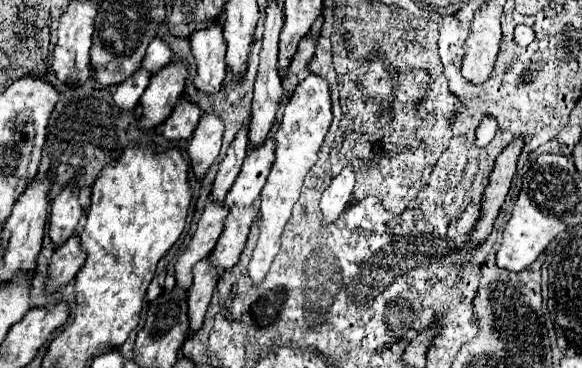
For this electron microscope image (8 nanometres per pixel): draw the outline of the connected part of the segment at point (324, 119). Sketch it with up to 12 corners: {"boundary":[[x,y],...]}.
{"boundary":[[308,75],[284,105],[248,275],[260,285],[332,121]]}

